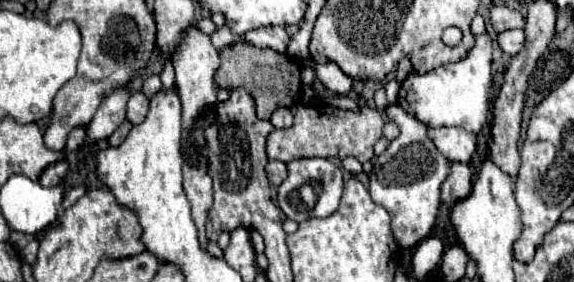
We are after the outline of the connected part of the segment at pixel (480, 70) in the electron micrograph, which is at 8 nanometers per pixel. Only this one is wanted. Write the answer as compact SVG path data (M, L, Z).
M487 33L475 39L473 49L457 63L441 65L429 73L411 71L401 83L397 103L429 127L465 126L477 135L490 113L491 37Z

